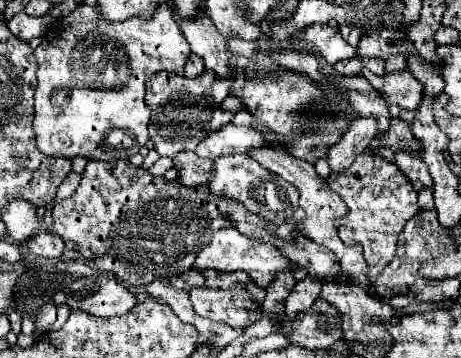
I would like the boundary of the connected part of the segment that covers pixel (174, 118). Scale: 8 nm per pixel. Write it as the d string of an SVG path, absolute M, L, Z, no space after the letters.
M160 71L152 75L146 83L146 105L152 113L148 133L154 149L164 157L174 157L180 151L194 151L206 135L218 131L224 123L230 123L234 113L222 109L210 95L210 87L218 75L214 71L204 71L200 77L188 79L170 71Z

